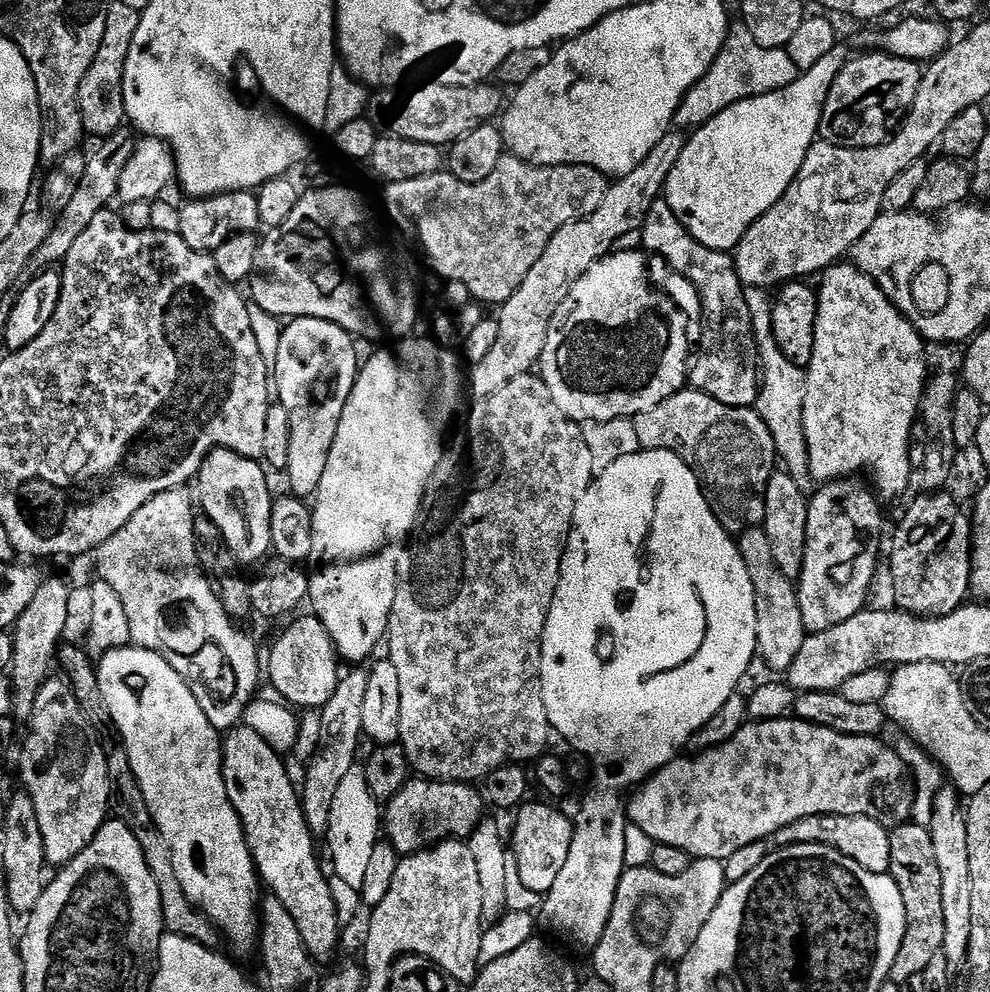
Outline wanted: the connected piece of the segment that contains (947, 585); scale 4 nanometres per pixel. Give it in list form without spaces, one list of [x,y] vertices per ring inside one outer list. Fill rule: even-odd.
[[[924,494],[908,508],[892,540],[895,607],[915,616],[945,616],[963,608],[972,586],[974,529],[969,513],[949,494]]]

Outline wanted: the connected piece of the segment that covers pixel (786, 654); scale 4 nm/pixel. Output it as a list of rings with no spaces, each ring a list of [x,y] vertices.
[[[763,527],[747,528],[739,533],[738,543],[742,558],[748,563],[750,582],[754,582],[756,595],[756,650],[759,659],[772,672],[787,673],[788,667],[798,658],[805,638],[802,610],[800,609],[800,593],[797,585],[782,570],[778,570],[778,562],[774,562],[774,553],[770,547],[770,538],[766,538]]]

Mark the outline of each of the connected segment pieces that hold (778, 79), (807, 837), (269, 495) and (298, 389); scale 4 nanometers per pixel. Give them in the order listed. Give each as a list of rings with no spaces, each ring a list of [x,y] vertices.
[[[743,22],[733,23],[728,33],[728,41],[710,70],[684,95],[684,101],[676,111],[675,127],[680,130],[698,129],[710,122],[710,118],[722,114],[722,110],[746,98],[770,94],[774,90],[790,86],[790,82],[794,82],[797,75],[798,70],[787,50],[758,46],[758,42],[754,42],[754,34],[750,34]]]
[[[818,814],[810,818],[802,818],[798,822],[790,822],[778,834],[774,834],[771,843],[776,848],[785,848],[795,844],[825,844],[842,854],[846,858],[854,858],[858,866],[870,870],[874,874],[888,872],[890,866],[890,838],[889,829],[879,820],[869,816],[839,816],[838,814]]]
[[[216,448],[202,462],[200,474],[194,481],[199,507],[200,504],[204,507],[203,515],[221,531],[225,546],[240,566],[263,565],[273,551],[270,518],[274,492],[268,489],[267,474],[263,463],[248,460],[225,448]]]
[[[298,316],[289,319],[283,325],[274,377],[280,395],[279,404],[286,410],[286,414],[290,414],[290,462],[286,475],[288,475],[288,484],[292,487],[289,488],[291,495],[301,498],[315,497],[322,482],[322,474],[326,474],[326,462],[330,462],[330,446],[334,446],[342,410],[350,398],[350,390],[354,390],[356,381],[358,369],[351,345],[353,339],[352,333],[345,328],[313,316]]]

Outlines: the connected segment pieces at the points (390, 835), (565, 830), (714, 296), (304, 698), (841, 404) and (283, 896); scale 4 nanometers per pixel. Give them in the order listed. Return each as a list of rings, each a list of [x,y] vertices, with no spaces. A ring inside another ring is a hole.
[[[412,778],[400,793],[386,804],[382,828],[387,843],[400,854],[422,852],[442,840],[467,841],[480,821],[485,819],[486,800],[468,782],[445,782],[427,778]]]
[[[528,802],[515,813],[516,829],[510,836],[510,852],[518,862],[518,873],[527,889],[546,894],[562,866],[566,866],[566,858],[570,858],[570,842],[572,841],[573,821],[568,820],[556,808],[548,804],[532,804]]]
[[[663,198],[654,202],[642,229],[643,236],[643,247],[653,256],[661,256],[673,270],[684,275],[701,296],[704,333],[700,336],[700,353],[697,356],[695,353],[690,368],[691,387],[726,406],[753,407],[760,396],[762,383],[760,348],[756,345],[756,331],[744,297],[746,285],[736,273],[735,259],[729,253],[702,246],[702,242],[689,234]]]
[[[315,614],[307,615],[297,615],[297,620],[277,638],[276,645],[271,645],[266,676],[293,709],[320,710],[326,702],[330,702],[330,698],[334,698],[334,690],[342,675],[342,661],[320,619]]]
[[[837,262],[823,273],[822,279],[824,281],[818,284],[818,314],[816,315],[814,354],[812,355],[812,361],[806,369],[808,386],[806,402],[804,403],[804,433],[806,434],[808,461],[812,471],[812,479],[816,482],[831,482],[852,478],[857,474],[864,474],[860,472],[872,472],[873,481],[871,480],[871,483],[874,485],[875,491],[885,501],[887,501],[886,499],[892,500],[895,496],[900,496],[907,490],[908,483],[911,482],[912,475],[914,475],[914,469],[908,457],[908,441],[912,438],[912,427],[918,422],[918,417],[922,412],[924,385],[930,379],[928,356],[924,353],[926,341],[917,332],[916,327],[890,302],[888,295],[861,268],[857,268],[855,264],[851,262]]]
[[[237,726],[227,733],[222,740],[222,751],[224,754],[224,781],[226,782],[226,794],[230,798],[230,802],[234,806],[234,810],[238,814],[238,818],[244,827],[244,839],[248,842],[248,849],[252,852],[252,861],[256,864],[257,873],[268,888],[271,895],[278,902],[282,902],[282,906],[286,906],[286,910],[290,914],[290,918],[294,918],[294,926],[298,926],[298,930],[302,934],[302,942],[308,947],[308,953],[312,955],[312,959],[317,962],[328,960],[336,952],[336,943],[340,940],[340,920],[336,917],[336,900],[332,897],[332,888],[328,885],[328,880],[324,877],[324,872],[320,869],[320,860],[316,857],[316,846],[312,832],[308,829],[308,823],[304,818],[304,805],[302,803],[301,793],[292,785],[292,780],[288,777],[288,768],[283,764],[281,753],[276,752],[267,744],[262,736],[245,726]]]

